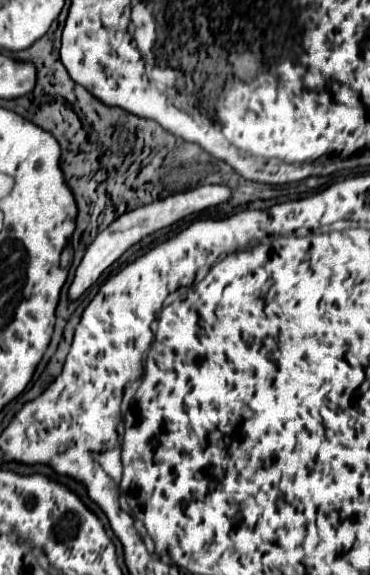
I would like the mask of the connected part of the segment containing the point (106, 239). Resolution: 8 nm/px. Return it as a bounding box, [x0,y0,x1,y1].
[69,185,231,299]

